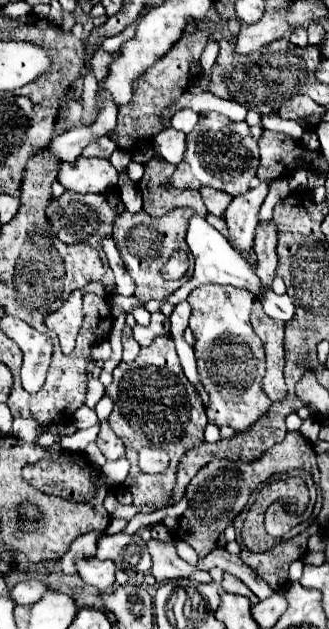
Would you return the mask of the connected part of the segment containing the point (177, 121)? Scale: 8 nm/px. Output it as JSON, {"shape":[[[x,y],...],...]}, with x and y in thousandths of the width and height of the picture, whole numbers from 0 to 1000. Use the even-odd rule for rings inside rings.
{"shape":[[[544,173],[526,186],[520,186],[520,202],[532,202],[538,208],[556,208],[556,211],[581,211],[581,205],[599,199],[599,189],[605,183],[581,173]]]}

